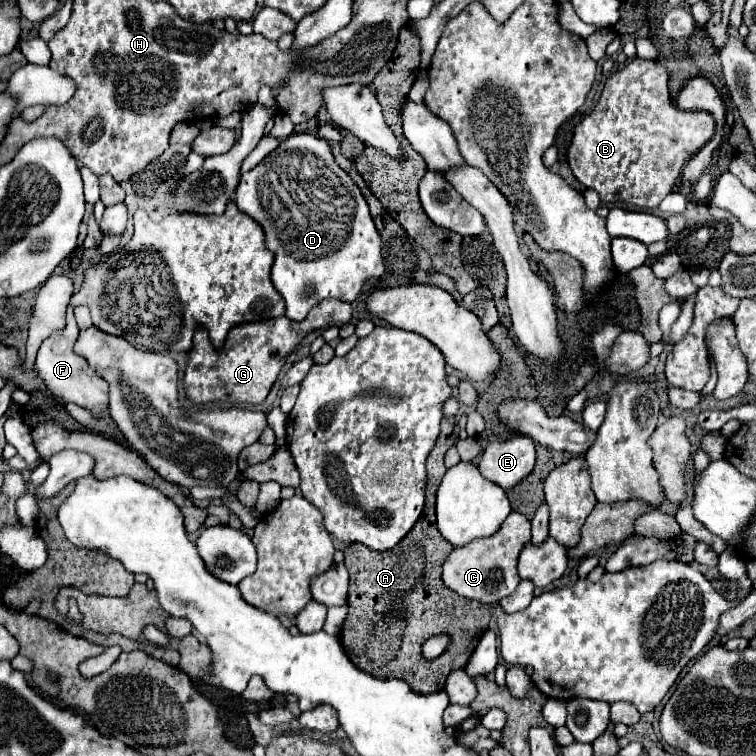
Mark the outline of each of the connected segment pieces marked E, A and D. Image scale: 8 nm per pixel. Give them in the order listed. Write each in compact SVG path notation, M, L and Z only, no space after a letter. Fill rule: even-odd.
M526 436L508 442L492 442L482 454L482 476L500 484L504 490L514 488L534 468L534 442Z
M454 418L442 420L442 432L438 438L438 444L432 448L426 470L428 470L428 482L426 482L426 506L414 528L404 536L402 542L398 542L392 550L370 550L362 544L350 544L346 554L346 570L350 572L350 590L348 590L348 616L342 624L342 646L350 660L364 670L366 674L374 678L400 678L410 684L410 688L418 694L434 694L444 688L444 682L448 674L456 668L466 668L476 644L480 642L480 636L488 630L490 614L482 610L482 604L476 600L466 600L458 596L456 592L450 592L442 584L442 564L452 552L452 544L438 532L434 524L434 506L436 506L436 490L440 486L442 476L446 474L444 466L444 454L452 446L456 436L456 422ZM390 612L398 612L398 648L394 648L394 656L386 660L386 664L370 664L370 636L374 632L380 632L380 628L386 628L390 624ZM438 634L446 634L452 638L452 646L438 656L436 660L424 660L420 654L422 644ZM358 640L366 640L366 648L358 644Z
M292 134L282 140L280 146L262 160L262 164L240 176L234 202L242 212L262 224L266 232L266 248L276 254L272 284L286 302L286 316L294 322L304 320L306 314L322 300L338 298L354 302L368 280L384 276L382 240L372 222L368 204L350 176L334 162L330 144L314 134Z

